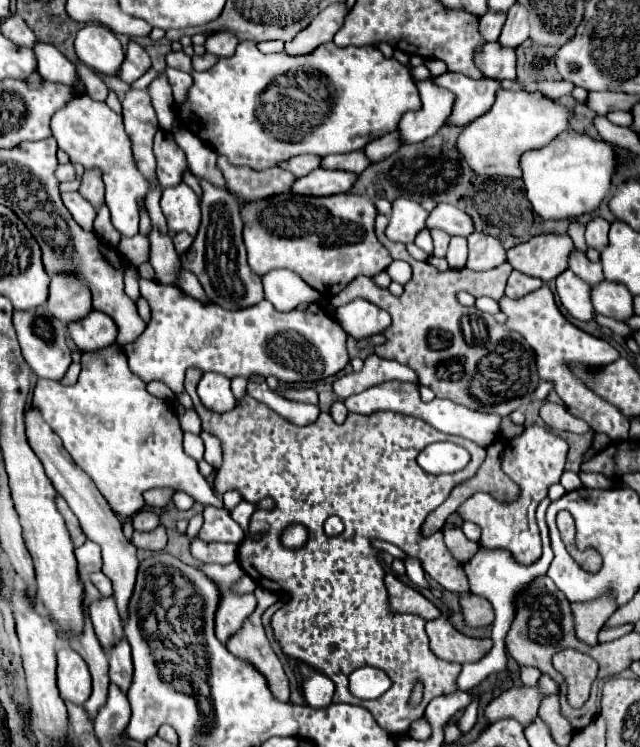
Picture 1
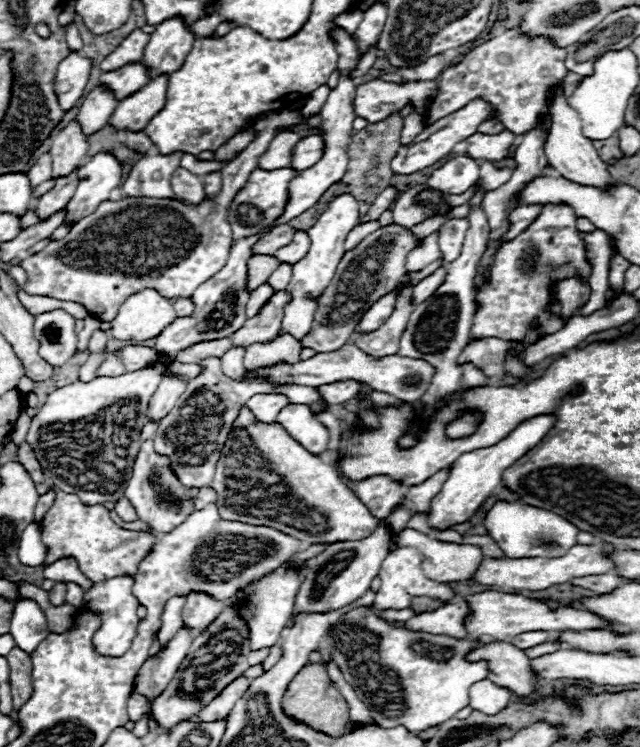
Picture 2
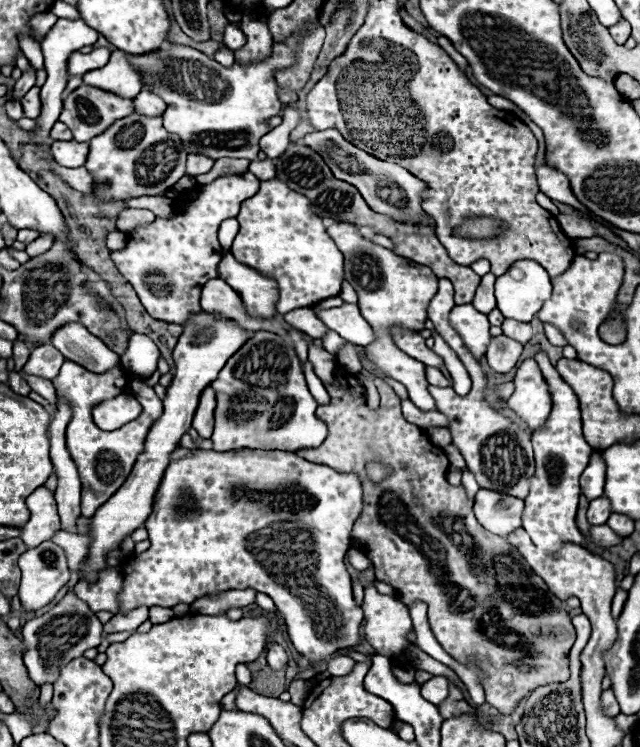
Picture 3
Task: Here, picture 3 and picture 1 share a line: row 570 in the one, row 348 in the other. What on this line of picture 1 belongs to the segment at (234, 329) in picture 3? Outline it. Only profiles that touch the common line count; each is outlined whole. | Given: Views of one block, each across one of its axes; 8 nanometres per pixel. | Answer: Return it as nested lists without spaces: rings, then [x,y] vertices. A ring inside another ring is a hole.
[[[92,310],[80,322],[68,324],[68,332],[82,352],[96,352],[116,342],[116,324],[104,312]]]

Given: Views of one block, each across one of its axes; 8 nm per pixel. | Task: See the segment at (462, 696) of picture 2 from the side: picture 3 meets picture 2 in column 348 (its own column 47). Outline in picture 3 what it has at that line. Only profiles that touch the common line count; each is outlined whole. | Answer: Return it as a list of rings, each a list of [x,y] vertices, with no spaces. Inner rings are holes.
[[[66,594],[46,614],[28,620],[22,626],[22,642],[26,646],[24,664],[28,668],[28,676],[32,678],[32,682],[36,686],[54,684],[64,664],[82,656],[88,648],[96,648],[102,642],[102,624],[82,600],[74,598],[72,594]]]

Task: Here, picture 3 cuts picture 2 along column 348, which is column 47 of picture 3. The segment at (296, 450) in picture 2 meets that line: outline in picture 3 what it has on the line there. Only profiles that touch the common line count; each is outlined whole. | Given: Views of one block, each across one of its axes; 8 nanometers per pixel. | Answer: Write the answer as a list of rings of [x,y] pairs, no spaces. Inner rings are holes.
[[[46,486],[36,488],[26,498],[26,506],[30,508],[30,520],[22,526],[20,538],[24,544],[36,546],[44,540],[50,540],[60,530],[60,518],[52,492]]]

